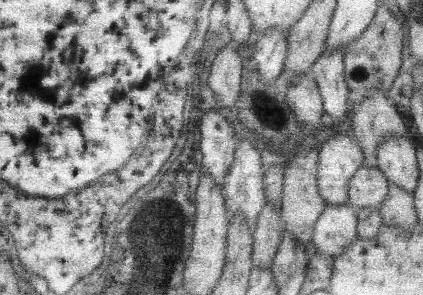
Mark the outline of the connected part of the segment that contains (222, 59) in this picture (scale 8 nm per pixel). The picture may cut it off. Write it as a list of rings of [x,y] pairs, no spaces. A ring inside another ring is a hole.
[[[223,47],[217,51],[209,75],[207,75],[207,89],[210,89],[214,99],[223,107],[231,107],[239,95],[239,73],[241,63],[236,48]]]

